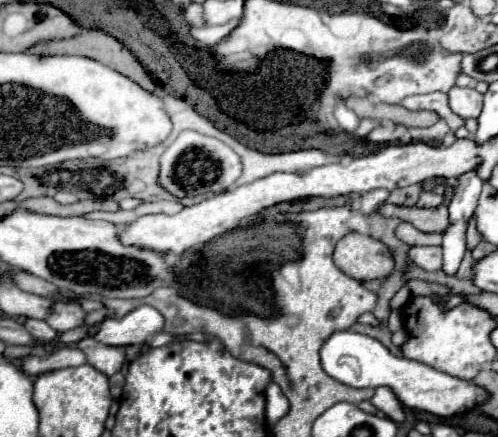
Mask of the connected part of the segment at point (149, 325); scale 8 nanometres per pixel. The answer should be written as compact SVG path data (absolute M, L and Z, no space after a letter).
M140 305L124 317L106 317L94 335L96 341L110 347L142 345L164 329L164 317L150 305Z

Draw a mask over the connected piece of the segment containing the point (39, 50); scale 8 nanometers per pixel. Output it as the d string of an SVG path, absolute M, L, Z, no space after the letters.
M84 29L80 35L76 37L70 37L70 39L60 39L60 41L42 41L38 45L34 45L32 49L28 49L30 53L36 53L36 55L82 55L82 57L90 57L90 59L96 59L108 67L112 67L114 71L130 77L134 83L138 83L142 89L146 91L154 91L156 85L154 81L150 79L150 75L144 71L144 67L138 63L138 59L134 59L134 55L114 37L110 37L108 33L104 31L98 31L98 29Z

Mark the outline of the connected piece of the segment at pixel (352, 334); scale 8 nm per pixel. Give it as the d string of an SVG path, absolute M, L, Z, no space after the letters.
M334 331L320 347L322 369L336 381L364 389L364 387L388 387L394 391L398 401L410 409L428 411L438 417L452 417L456 413L472 409L472 399L480 395L480 387L472 387L468 381L456 379L448 373L436 371L424 363L392 355L374 337L356 331Z

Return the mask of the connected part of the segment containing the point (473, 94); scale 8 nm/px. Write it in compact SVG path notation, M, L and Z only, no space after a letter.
M452 87L448 91L448 101L450 101L450 109L456 115L460 115L462 119L470 119L470 117L478 117L480 115L482 95L476 89Z

